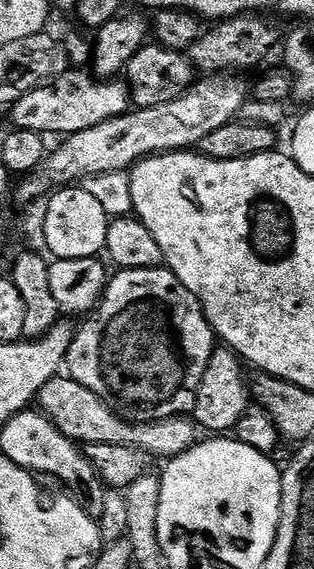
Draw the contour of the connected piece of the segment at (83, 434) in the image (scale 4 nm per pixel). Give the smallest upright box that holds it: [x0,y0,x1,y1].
[37,375,201,459]

